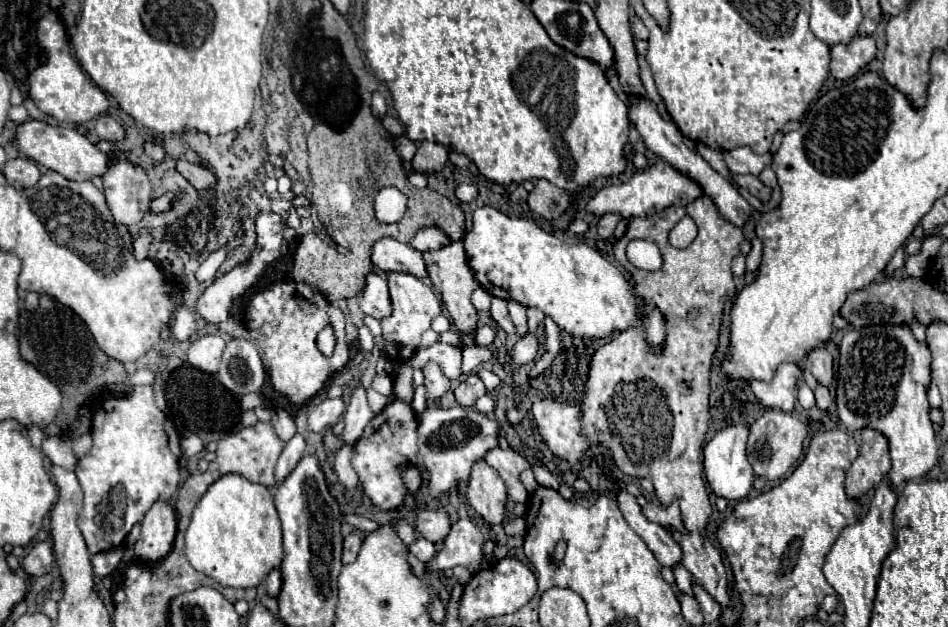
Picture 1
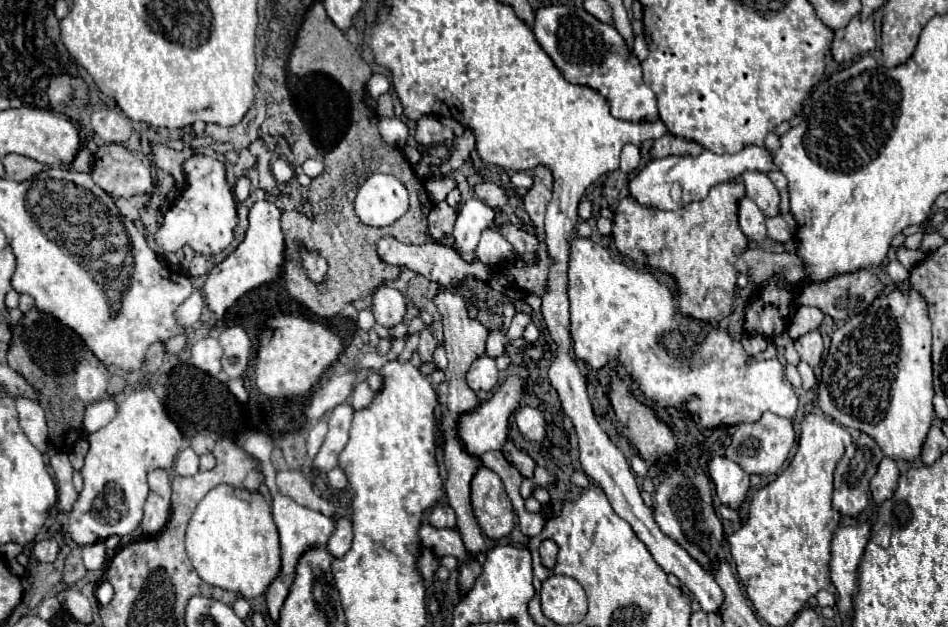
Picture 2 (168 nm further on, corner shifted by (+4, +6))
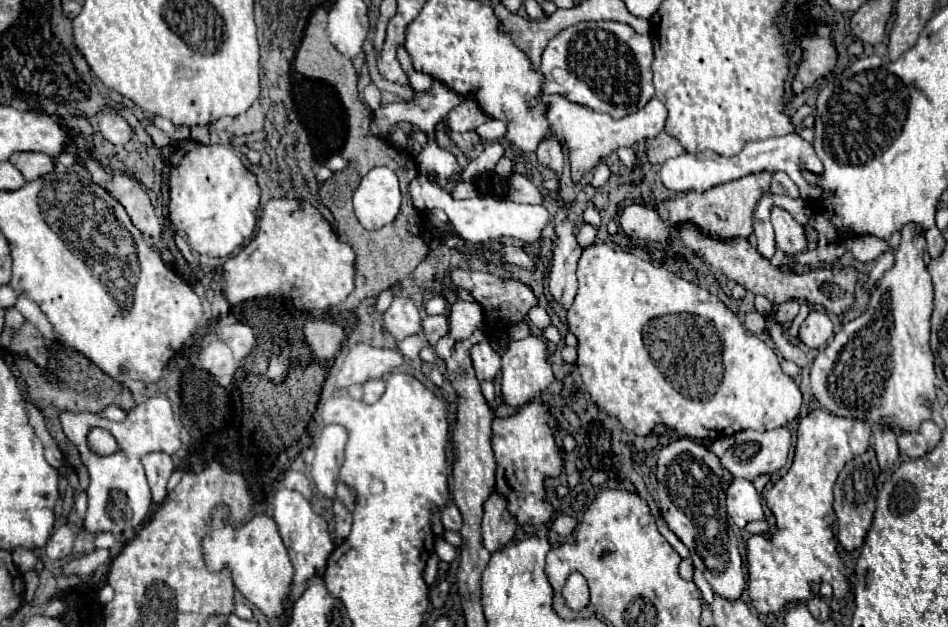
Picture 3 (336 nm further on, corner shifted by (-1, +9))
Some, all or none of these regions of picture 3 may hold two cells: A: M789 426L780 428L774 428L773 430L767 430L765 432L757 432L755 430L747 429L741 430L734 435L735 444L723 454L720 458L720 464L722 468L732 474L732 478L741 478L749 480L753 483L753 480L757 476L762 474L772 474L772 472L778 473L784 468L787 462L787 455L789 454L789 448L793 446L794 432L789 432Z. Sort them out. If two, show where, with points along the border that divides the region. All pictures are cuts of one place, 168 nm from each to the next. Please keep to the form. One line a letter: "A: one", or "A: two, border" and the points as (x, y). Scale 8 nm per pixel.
A: one

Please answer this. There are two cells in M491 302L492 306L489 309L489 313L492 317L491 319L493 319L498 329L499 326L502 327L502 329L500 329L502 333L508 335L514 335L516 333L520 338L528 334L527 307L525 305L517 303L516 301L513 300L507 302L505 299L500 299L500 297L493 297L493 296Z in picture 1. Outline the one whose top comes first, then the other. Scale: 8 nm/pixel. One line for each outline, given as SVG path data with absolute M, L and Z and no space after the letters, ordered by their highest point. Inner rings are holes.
M492 296L491 302L492 306L489 309L489 313L492 317L491 319L495 322L496 327L498 327L498 329L499 326L502 327L502 329L500 329L502 333L514 335L516 333L516 329L514 322L512 322L509 315L507 301L505 299L500 299L500 297Z
M513 300L507 302L507 306L510 318L512 319L512 322L514 322L516 334L520 338L524 337L528 334L527 307Z

